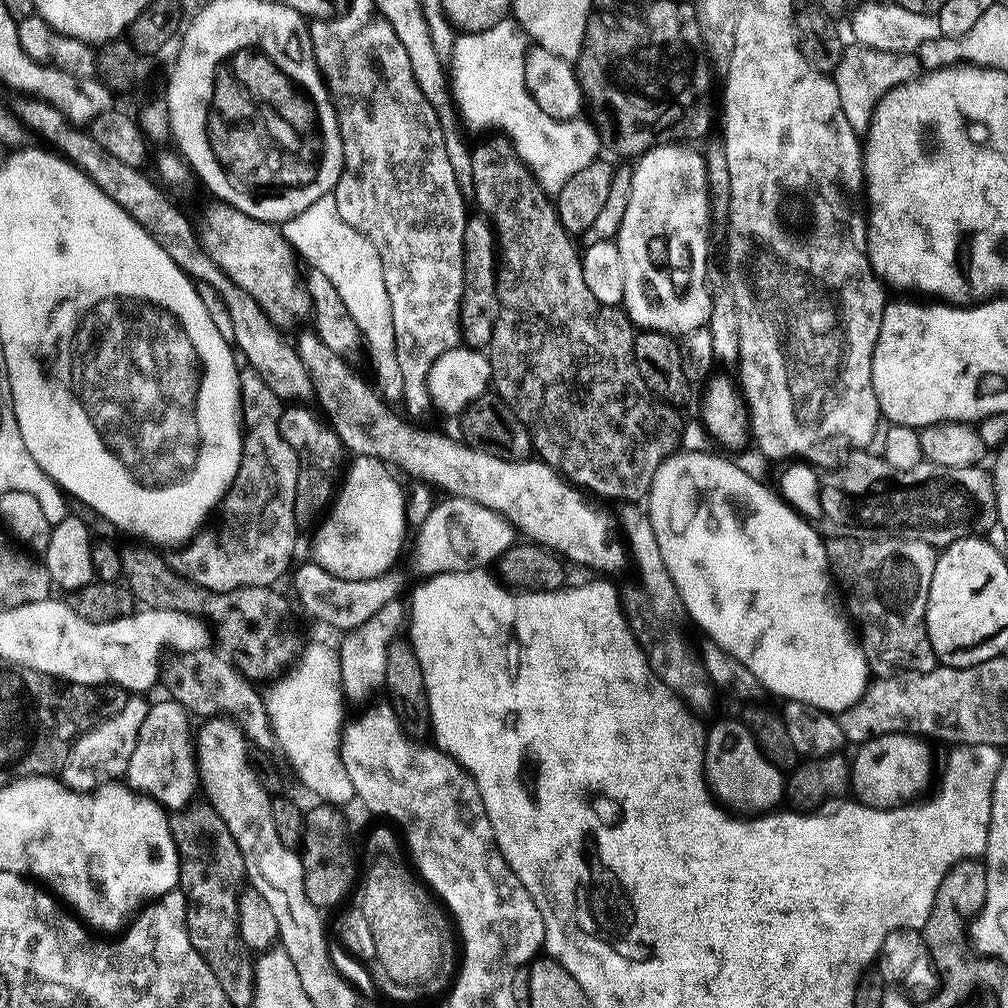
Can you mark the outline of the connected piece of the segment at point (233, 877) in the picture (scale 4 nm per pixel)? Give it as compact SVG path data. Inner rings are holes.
M190 802L184 808L175 809L169 815L168 825L170 834L176 843L176 853L180 856L180 883L179 887L183 889L188 897L188 933L190 942L194 950L214 970L218 978L218 986L226 990L226 996L230 998L233 1006L251 1005L252 996L248 993L248 968L254 964L253 953L242 942L240 931L238 930L238 910L236 909L236 897L242 891L242 883L246 873L244 865L241 864L242 854L238 850L238 842L234 842L234 834L222 822L222 818L212 809L212 805L207 802Z

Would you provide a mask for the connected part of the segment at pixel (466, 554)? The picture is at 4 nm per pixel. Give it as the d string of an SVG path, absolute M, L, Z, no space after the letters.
M448 496L441 504L440 501L433 503L430 514L426 514L415 532L416 549L412 552L412 564L420 578L495 565L518 536L505 516L461 496Z

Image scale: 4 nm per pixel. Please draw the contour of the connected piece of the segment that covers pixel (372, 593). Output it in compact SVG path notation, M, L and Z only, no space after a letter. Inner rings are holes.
M309 562L296 572L296 596L300 604L312 616L325 620L334 628L341 628L341 633L347 634L353 628L362 626L366 618L378 614L386 602L394 599L398 586L388 586L388 578L375 576L373 580L347 580L330 574L321 564Z

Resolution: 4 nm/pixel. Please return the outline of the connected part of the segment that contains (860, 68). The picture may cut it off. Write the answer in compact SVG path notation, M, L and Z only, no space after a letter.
M853 46L845 47L840 54L840 61L834 69L834 79L838 90L840 112L846 114L846 122L858 134L865 133L872 113L893 90L917 79L921 75L922 65L919 55L883 52L880 49Z

